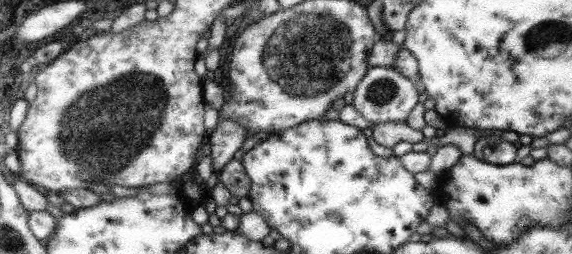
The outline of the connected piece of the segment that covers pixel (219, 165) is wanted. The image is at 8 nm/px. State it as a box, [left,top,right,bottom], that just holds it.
[208,118,248,181]

